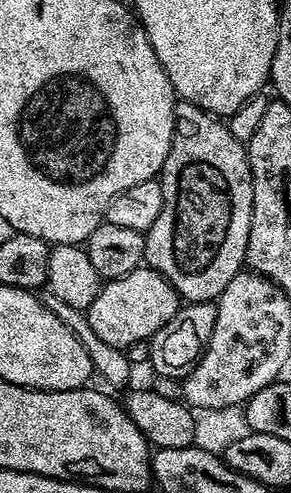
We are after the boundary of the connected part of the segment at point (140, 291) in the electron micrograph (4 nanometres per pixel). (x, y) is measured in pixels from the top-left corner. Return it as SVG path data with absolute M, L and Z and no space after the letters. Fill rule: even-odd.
M141 265L122 277L107 280L101 286L98 297L94 297L88 306L86 314L90 329L94 329L106 345L127 349L135 343L151 340L152 335L158 333L158 329L162 329L162 325L166 325L181 306L182 300L174 285L170 285L170 281L166 281L166 277L153 267Z

